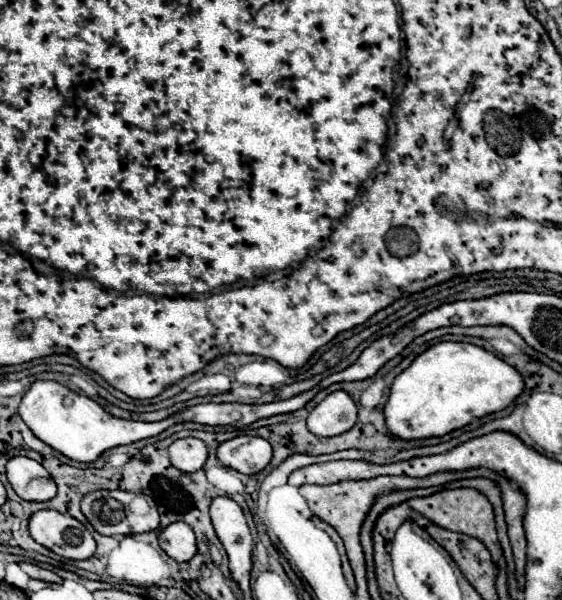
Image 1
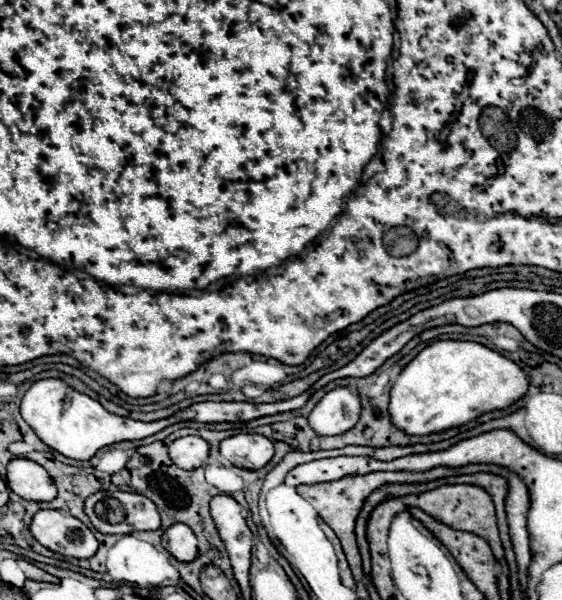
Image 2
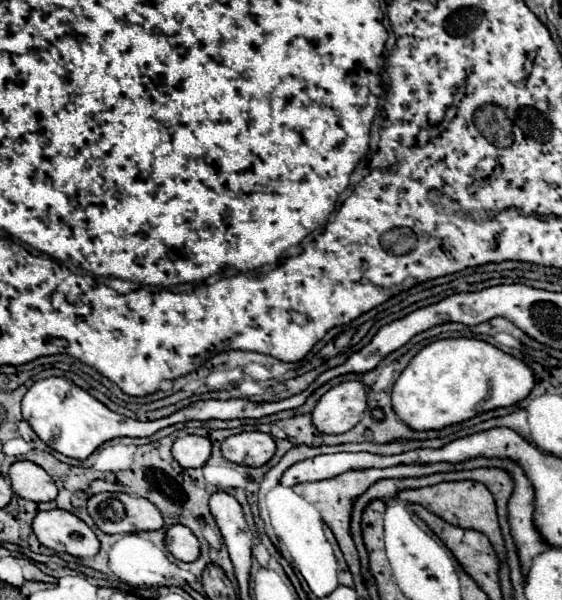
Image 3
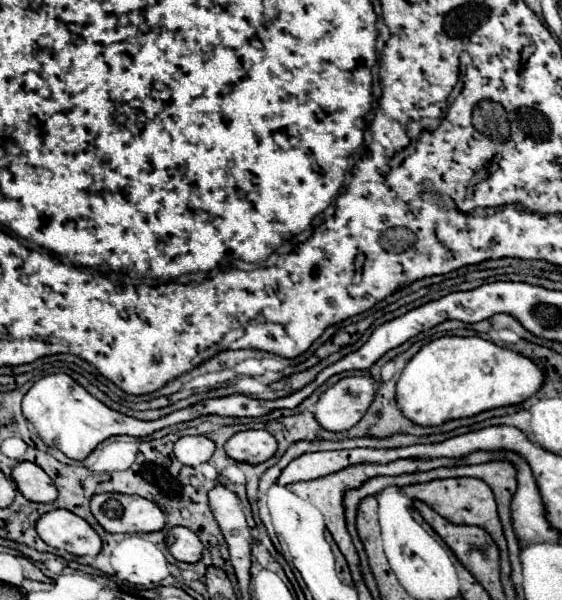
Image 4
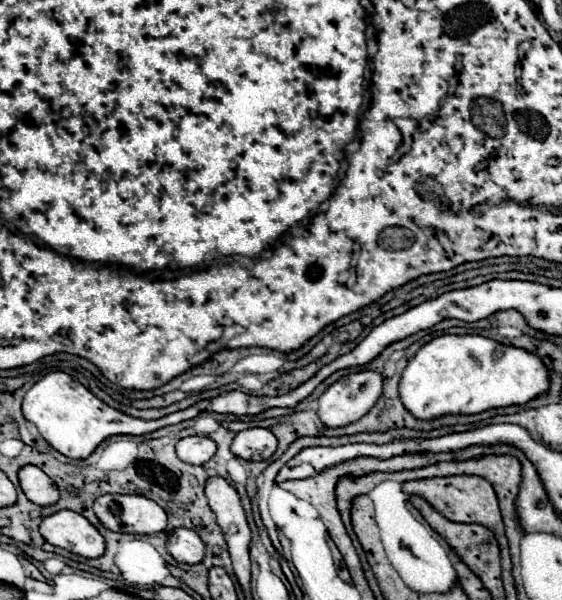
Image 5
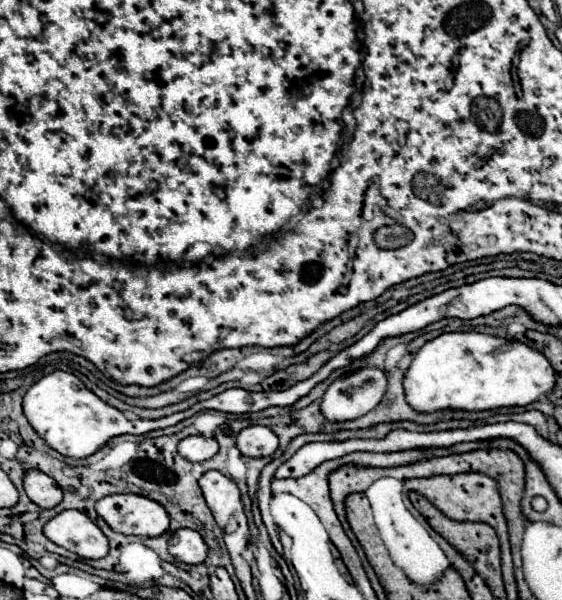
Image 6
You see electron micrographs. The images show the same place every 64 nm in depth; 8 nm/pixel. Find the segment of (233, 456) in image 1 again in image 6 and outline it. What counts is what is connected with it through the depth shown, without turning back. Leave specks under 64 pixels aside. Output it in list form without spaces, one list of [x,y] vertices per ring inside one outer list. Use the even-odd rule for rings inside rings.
[[[248,426],[238,434],[236,448],[250,458],[272,456],[278,448],[278,438],[266,426]]]

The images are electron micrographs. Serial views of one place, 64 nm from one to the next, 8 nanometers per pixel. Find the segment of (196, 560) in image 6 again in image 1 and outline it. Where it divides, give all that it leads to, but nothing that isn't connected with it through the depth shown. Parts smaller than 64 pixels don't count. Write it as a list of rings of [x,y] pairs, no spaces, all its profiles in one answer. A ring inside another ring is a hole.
[[[174,522],[160,530],[158,534],[160,548],[176,562],[188,562],[196,550],[196,536],[186,522]]]

